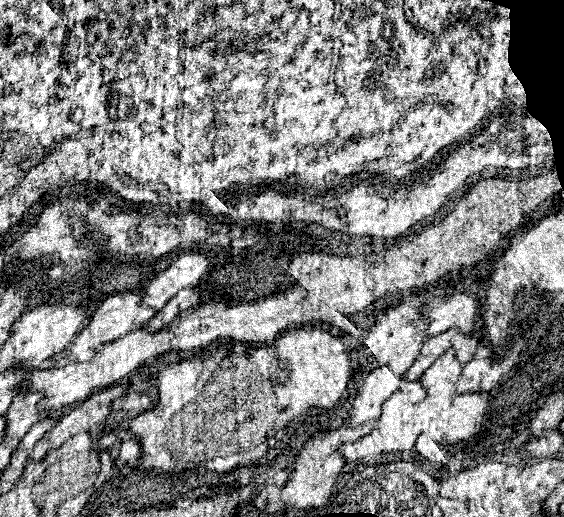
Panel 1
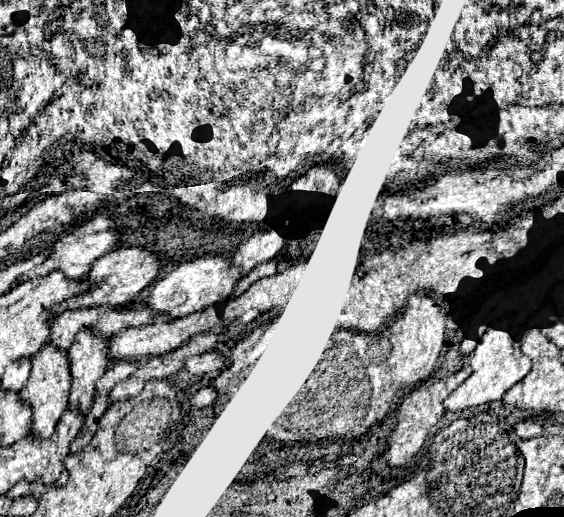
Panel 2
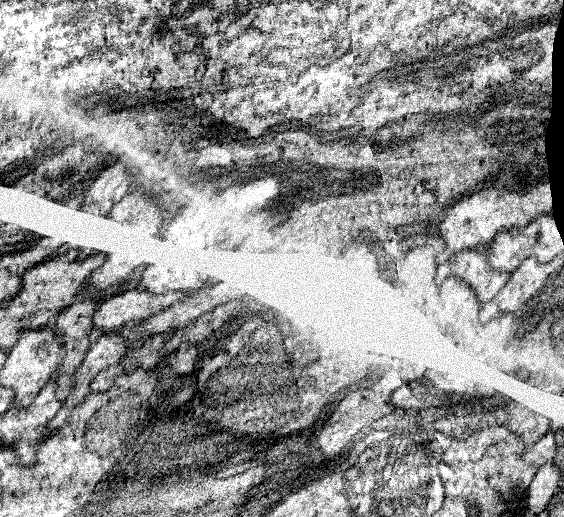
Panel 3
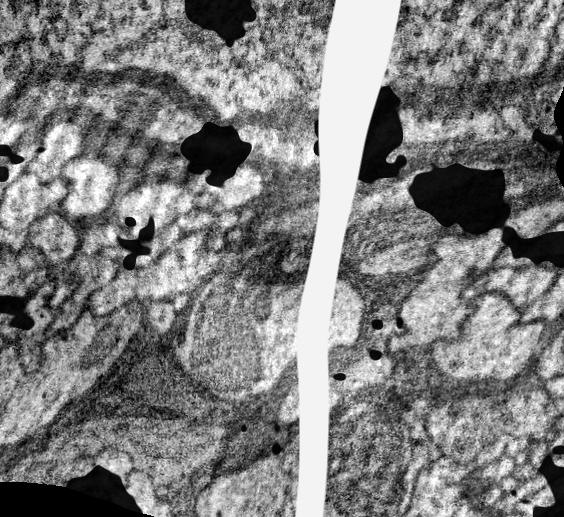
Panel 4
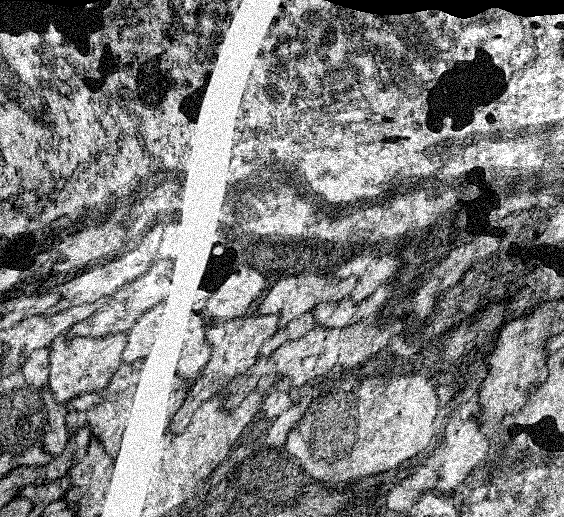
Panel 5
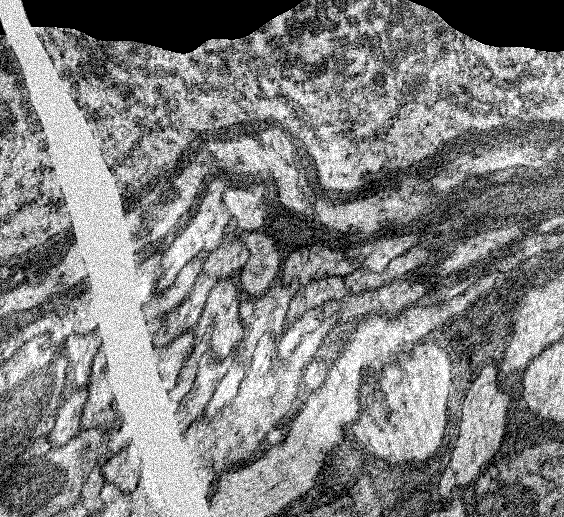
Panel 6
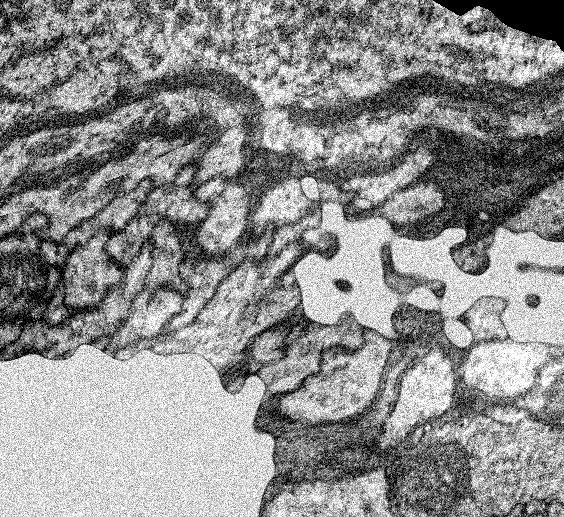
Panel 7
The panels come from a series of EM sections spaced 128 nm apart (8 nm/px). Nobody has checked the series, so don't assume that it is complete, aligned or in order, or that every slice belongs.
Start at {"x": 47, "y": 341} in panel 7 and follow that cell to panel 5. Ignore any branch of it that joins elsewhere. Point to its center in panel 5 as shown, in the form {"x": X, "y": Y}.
{"x": 20, "y": 425}

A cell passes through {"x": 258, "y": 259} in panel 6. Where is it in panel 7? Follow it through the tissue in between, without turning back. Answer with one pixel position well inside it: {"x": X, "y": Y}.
{"x": 228, "y": 222}

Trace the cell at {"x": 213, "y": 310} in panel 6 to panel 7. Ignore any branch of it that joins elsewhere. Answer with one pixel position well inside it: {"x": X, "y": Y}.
{"x": 170, "y": 247}

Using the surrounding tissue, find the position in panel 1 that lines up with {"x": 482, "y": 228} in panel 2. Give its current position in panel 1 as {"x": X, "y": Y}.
{"x": 365, "y": 242}

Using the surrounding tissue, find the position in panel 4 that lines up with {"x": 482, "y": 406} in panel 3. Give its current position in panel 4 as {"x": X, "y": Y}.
{"x": 482, "y": 407}

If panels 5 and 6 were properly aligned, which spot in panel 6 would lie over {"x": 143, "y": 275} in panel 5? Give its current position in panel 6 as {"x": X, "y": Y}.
{"x": 194, "y": 262}

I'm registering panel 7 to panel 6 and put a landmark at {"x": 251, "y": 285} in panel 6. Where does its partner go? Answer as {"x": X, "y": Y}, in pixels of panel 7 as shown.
{"x": 186, "y": 257}

